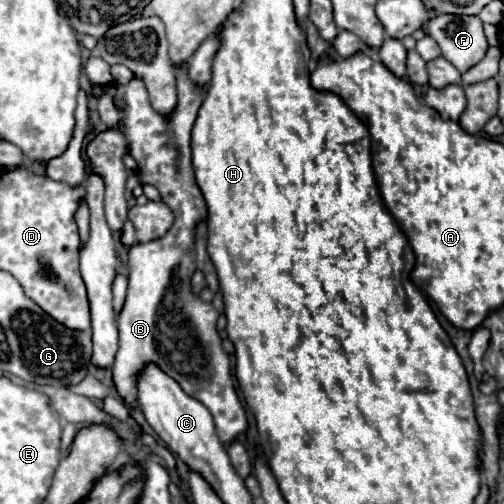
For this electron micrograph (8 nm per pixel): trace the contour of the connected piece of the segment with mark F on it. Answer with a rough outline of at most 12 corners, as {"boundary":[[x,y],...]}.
{"boundary":[[436,15],[426,33],[460,73],[482,61],[478,17]]}

